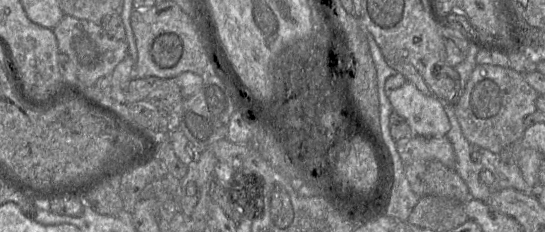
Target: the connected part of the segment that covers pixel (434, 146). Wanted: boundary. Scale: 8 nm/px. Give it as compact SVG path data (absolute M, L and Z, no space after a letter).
M446 136L407 137L396 141L396 148L405 166L416 161L438 160L455 170L455 153Z

